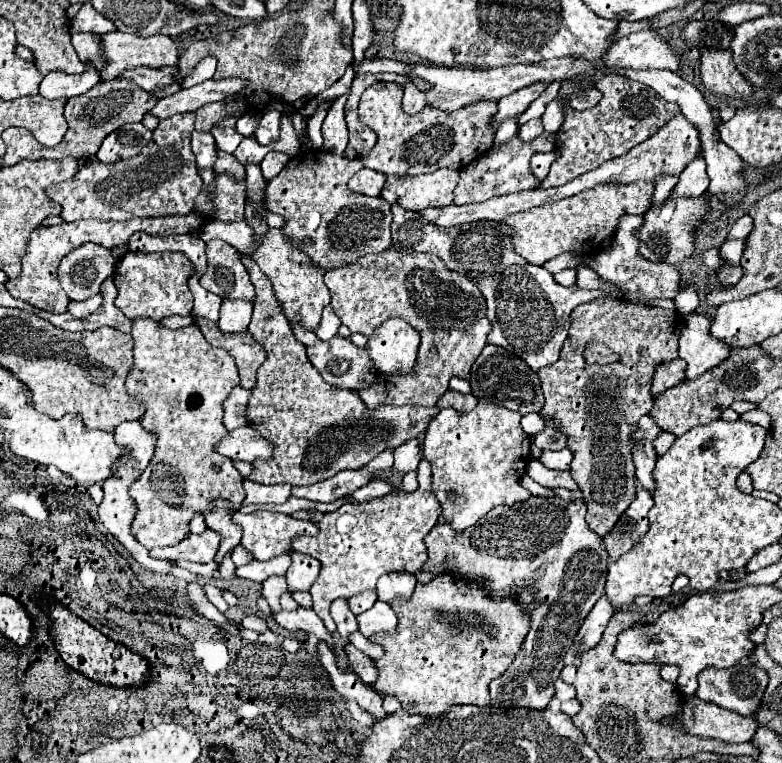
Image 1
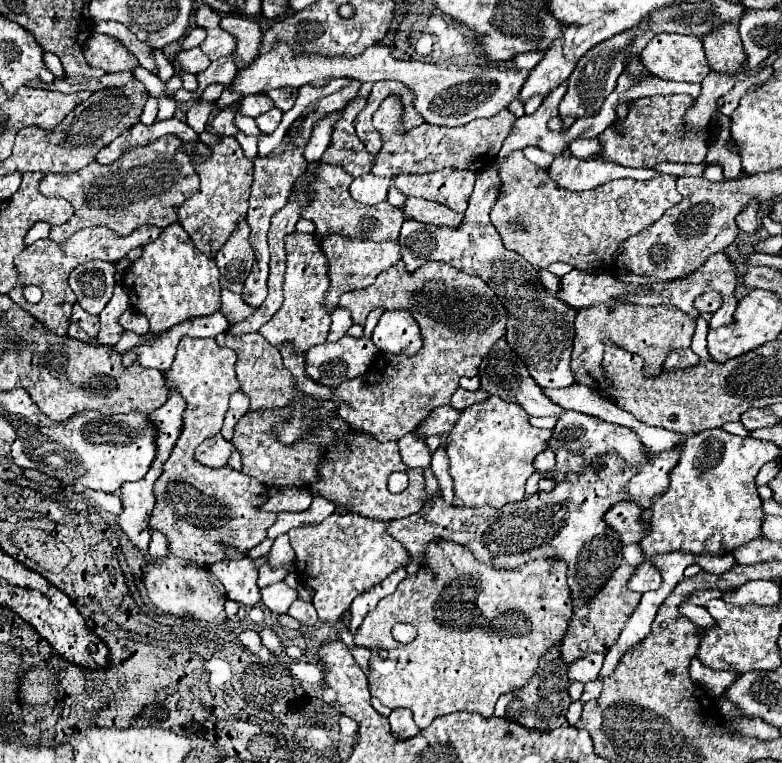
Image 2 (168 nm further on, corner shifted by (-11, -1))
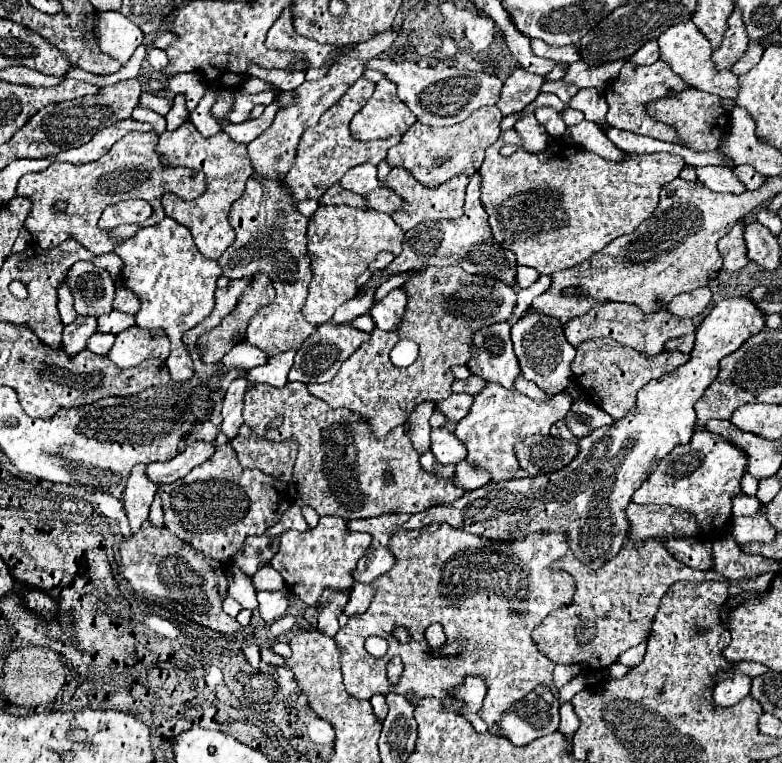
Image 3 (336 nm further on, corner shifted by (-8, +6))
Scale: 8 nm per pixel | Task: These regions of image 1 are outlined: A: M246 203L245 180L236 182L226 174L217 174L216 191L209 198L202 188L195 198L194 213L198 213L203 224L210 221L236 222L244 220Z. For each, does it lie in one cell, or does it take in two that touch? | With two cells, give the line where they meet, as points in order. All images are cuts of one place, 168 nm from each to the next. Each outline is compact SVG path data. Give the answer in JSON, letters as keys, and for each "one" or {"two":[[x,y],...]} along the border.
{"A":"one"}

